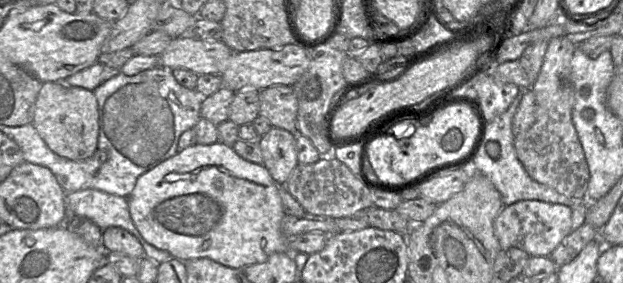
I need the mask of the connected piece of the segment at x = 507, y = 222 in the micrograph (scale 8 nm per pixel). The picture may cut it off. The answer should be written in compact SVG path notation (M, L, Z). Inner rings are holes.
M521 200L504 206L494 220L494 233L501 250L518 248L531 257L549 257L572 232L572 209L566 205L538 200Z

